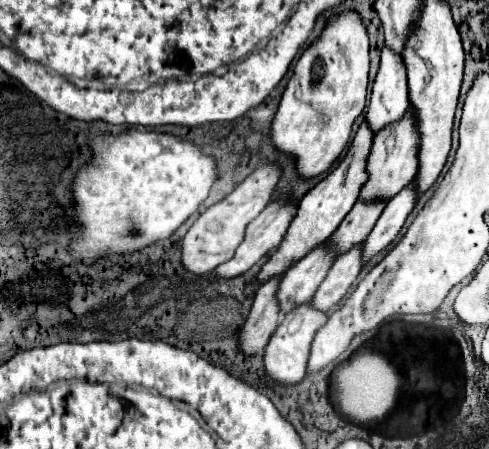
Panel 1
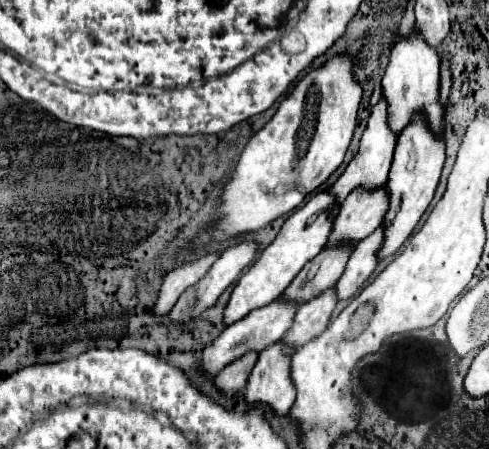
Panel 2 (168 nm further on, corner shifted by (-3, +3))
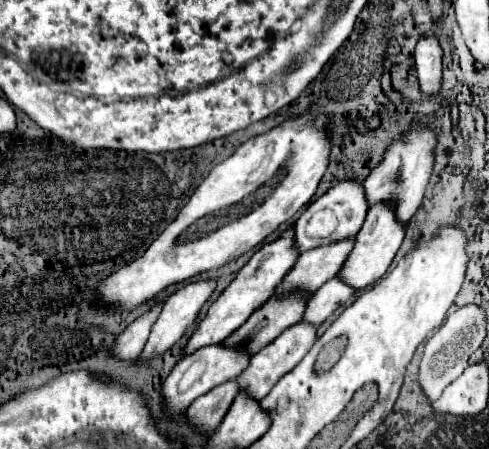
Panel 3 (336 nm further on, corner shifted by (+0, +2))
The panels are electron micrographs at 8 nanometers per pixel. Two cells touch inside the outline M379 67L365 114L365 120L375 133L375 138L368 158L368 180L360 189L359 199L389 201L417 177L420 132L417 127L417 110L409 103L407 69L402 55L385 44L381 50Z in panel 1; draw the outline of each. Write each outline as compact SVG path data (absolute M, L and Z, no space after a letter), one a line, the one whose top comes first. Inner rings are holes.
M385 44L379 67L365 114L374 133L400 120L409 103L407 69L402 55Z
M408 103L405 114L400 120L391 122L385 128L379 129L378 133L375 133L371 156L368 158L368 180L360 189L359 199L385 199L385 201L389 201L413 178L417 177L420 132L418 132L416 112L417 110L412 104Z

